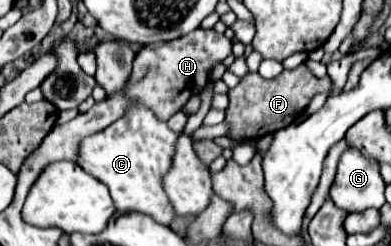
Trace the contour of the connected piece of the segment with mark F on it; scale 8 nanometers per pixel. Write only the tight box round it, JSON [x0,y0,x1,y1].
[227,65,331,139]

